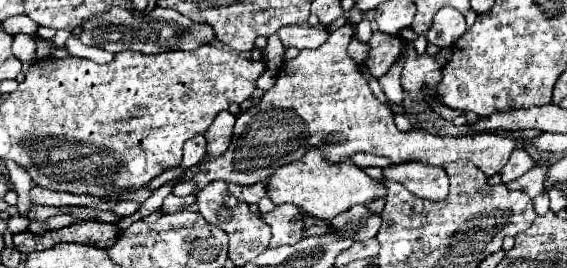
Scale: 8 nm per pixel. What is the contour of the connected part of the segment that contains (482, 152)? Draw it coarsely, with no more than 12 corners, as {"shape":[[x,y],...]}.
{"shape":[[338,28],[280,68],[228,150],[176,182],[250,186],[320,148],[498,174],[524,138],[402,132]]}

